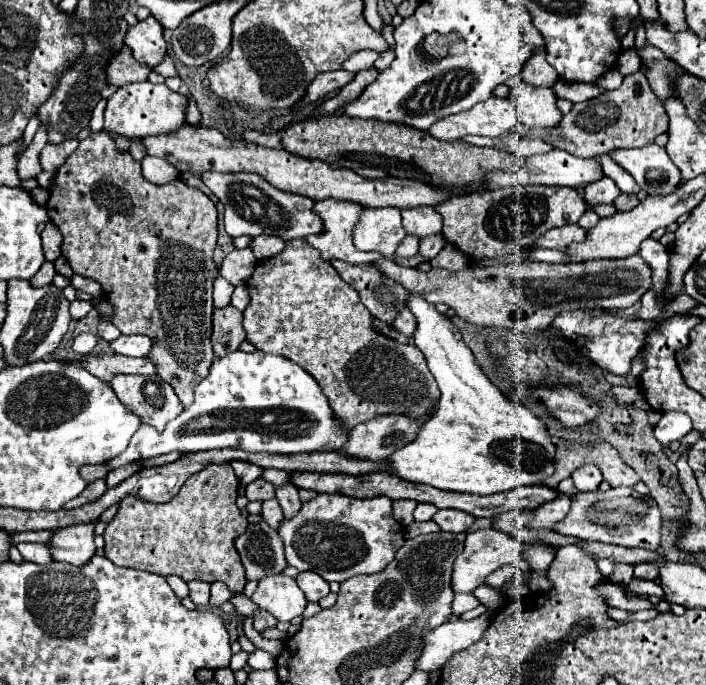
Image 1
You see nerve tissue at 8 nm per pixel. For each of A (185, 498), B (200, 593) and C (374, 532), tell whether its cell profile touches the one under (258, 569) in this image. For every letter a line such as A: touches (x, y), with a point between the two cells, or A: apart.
A: touches (239, 554)
B: apart
C: touches (283, 547)

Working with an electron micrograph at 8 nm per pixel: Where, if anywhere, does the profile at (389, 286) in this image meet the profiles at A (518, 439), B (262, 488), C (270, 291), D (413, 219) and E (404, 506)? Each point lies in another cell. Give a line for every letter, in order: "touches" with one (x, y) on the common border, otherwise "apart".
A: touches (406, 299)
B: apart
C: touches (352, 288)
D: apart
E: apart

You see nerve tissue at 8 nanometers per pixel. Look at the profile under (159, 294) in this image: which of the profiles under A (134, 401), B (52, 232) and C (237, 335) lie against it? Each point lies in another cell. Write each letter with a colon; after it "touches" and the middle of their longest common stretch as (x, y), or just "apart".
A: touches (172, 388)
B: touches (60, 234)
C: touches (211, 333)

